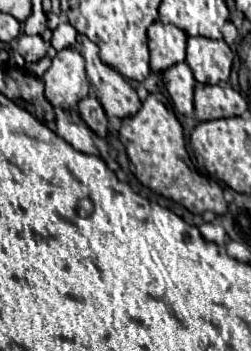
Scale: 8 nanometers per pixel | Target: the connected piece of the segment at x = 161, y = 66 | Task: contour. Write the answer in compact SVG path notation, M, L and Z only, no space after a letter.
M154 22L148 28L148 48L150 48L150 69L164 72L172 64L184 62L186 58L186 32L172 24Z

